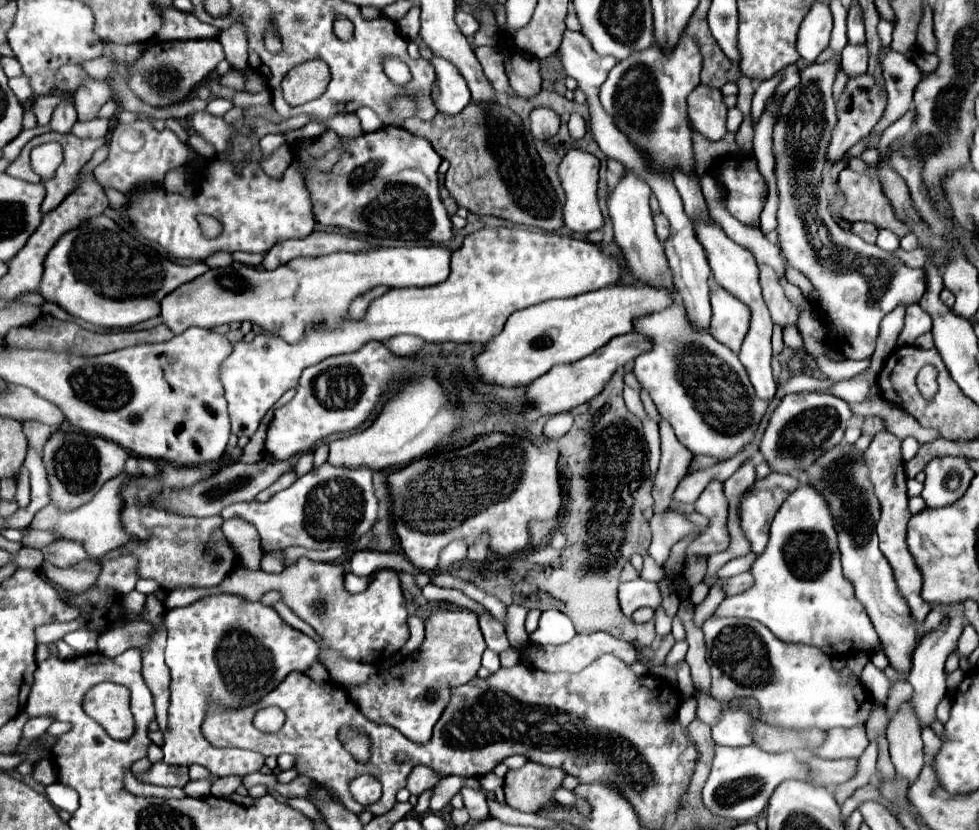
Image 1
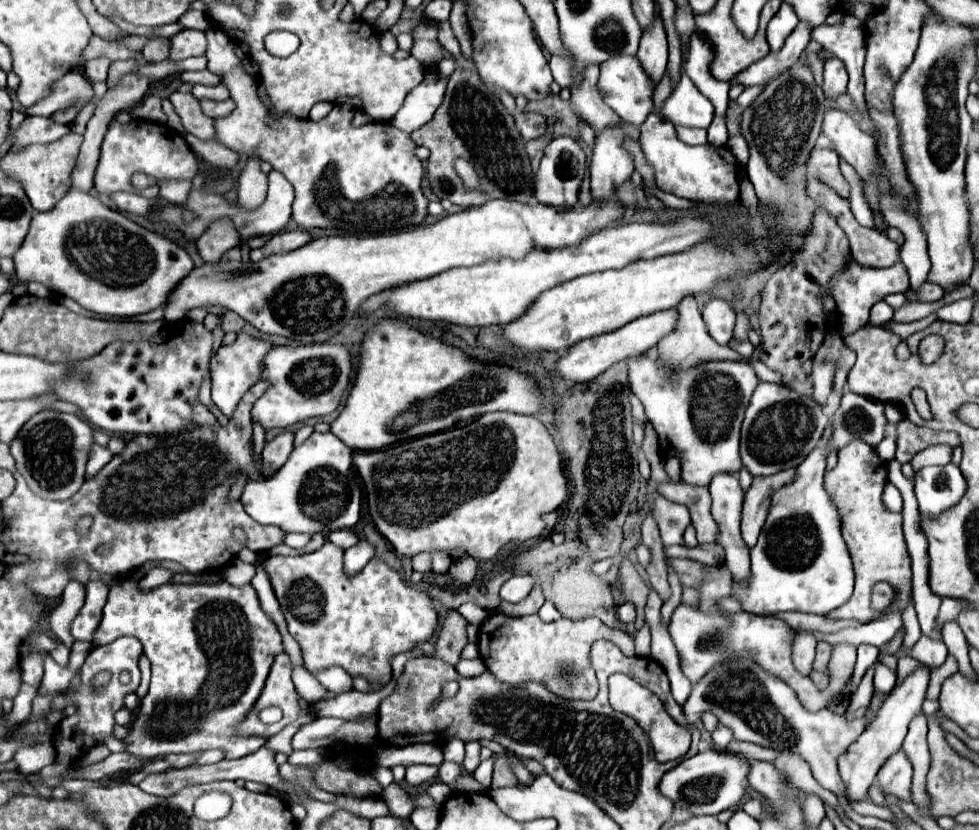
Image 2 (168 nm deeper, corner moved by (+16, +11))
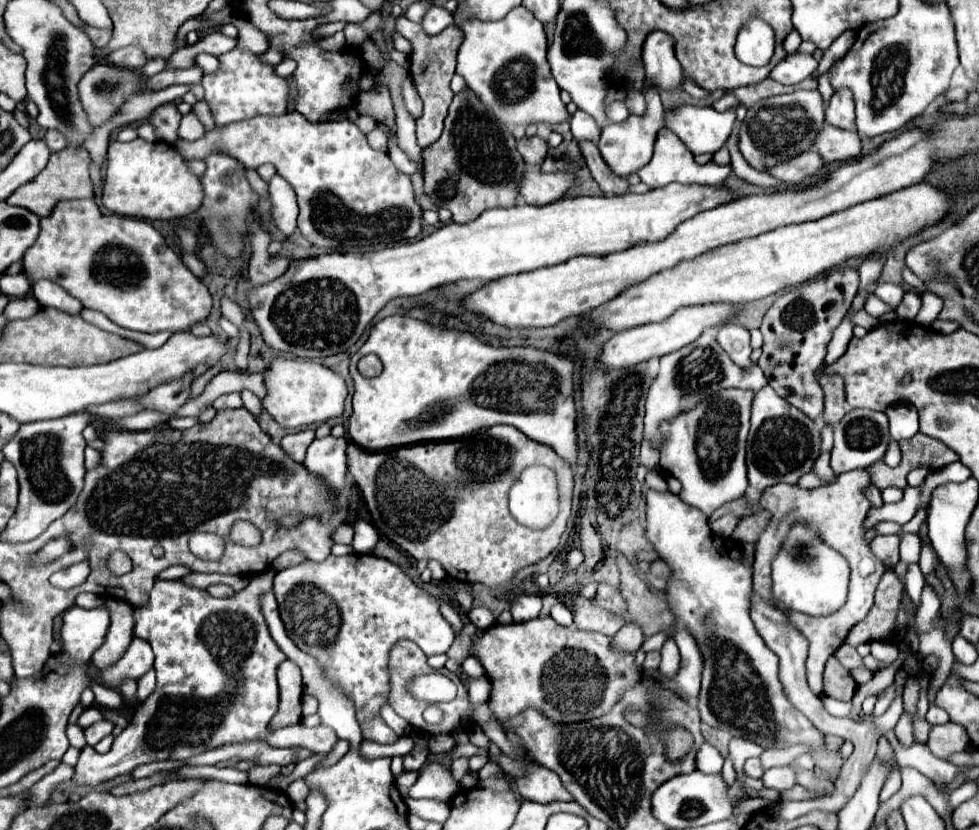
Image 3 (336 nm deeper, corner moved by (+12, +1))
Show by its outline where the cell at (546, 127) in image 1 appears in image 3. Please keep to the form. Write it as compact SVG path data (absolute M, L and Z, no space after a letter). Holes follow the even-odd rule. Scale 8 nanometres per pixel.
M524 137L522 141L518 141L518 153L522 155L524 163L542 165L548 155L548 143L540 137Z

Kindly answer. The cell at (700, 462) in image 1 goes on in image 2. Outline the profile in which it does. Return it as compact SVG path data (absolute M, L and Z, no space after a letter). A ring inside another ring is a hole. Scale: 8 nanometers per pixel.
M668 458L665 462L665 469L674 482L678 482L681 480L681 465L678 458Z

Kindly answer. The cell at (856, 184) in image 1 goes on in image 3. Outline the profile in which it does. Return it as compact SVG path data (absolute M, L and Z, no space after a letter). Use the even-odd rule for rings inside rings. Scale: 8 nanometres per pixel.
M812 149L808 153L798 153L796 157L792 157L792 161L776 165L776 169L770 169L768 173L790 185L812 185L812 181L818 179L818 171L822 169L822 165L824 161Z

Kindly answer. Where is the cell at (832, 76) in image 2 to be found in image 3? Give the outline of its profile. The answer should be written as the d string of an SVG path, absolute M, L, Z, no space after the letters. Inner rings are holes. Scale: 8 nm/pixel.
M840 89L832 95L824 119L828 125L840 129L854 129L854 101L848 89Z

